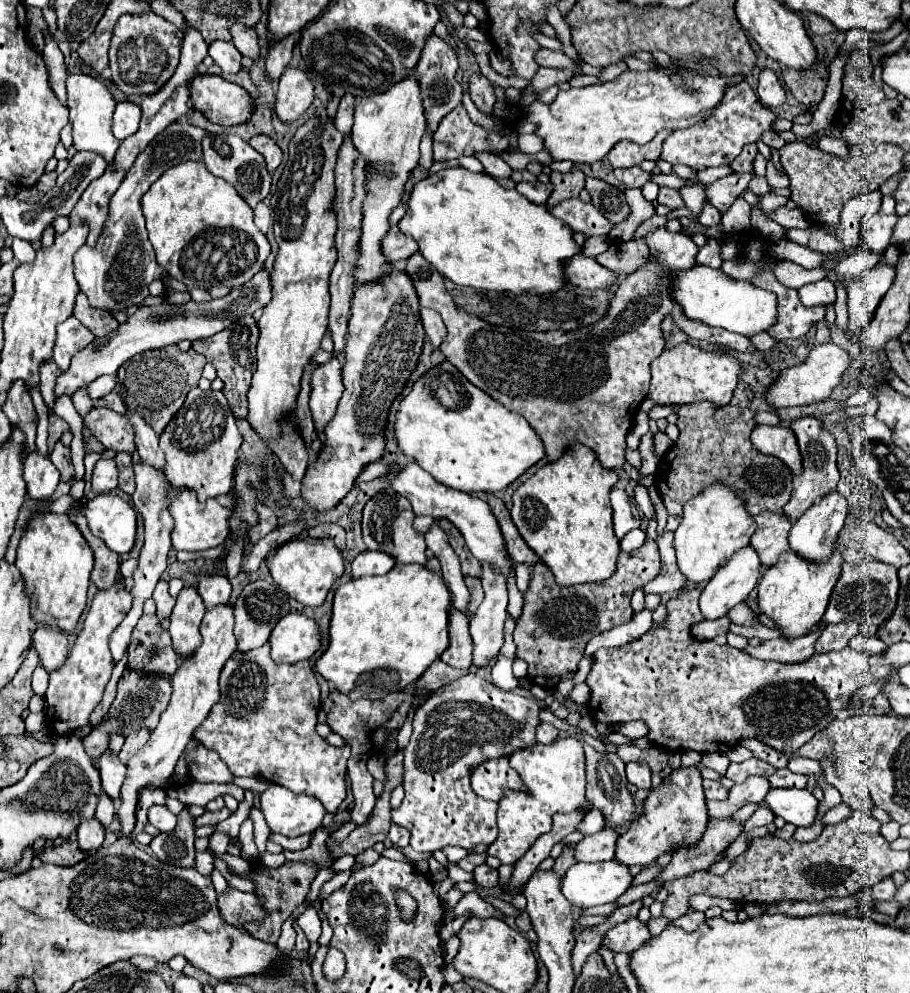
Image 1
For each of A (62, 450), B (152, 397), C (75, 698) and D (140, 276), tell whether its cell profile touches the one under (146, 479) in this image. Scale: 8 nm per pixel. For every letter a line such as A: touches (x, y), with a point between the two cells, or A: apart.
A: apart
B: apart
C: touches (118, 625)
D: apart

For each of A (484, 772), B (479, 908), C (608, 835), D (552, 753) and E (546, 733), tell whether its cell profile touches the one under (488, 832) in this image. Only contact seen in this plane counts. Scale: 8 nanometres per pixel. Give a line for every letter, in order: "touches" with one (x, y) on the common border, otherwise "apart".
A: touches (470, 779)
B: apart
C: apart
D: touches (497, 825)
E: touches (535, 731)

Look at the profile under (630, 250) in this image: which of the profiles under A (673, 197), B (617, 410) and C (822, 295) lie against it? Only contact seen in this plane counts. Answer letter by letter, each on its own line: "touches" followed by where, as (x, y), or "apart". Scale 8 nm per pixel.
A: apart
B: touches (636, 269)
C: apart

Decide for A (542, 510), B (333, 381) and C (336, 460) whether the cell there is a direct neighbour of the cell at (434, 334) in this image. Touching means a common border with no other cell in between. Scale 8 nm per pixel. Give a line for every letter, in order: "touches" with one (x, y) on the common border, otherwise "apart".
A: apart
B: apart
C: touches (422, 322)

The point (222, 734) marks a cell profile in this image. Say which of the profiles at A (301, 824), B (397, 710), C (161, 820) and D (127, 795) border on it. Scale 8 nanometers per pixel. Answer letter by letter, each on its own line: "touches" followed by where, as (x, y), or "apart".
A: touches (301, 792)
B: touches (347, 762)
C: apart
D: touches (219, 693)

